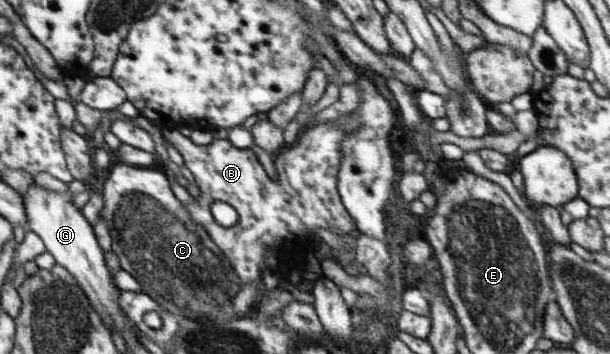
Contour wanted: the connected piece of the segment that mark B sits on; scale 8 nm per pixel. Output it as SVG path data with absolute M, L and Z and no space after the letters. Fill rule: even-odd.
M334 122L307 127L299 133L293 145L280 149L272 156L277 172L276 182L265 174L251 148L238 149L227 139L214 139L210 145L195 145L188 137L181 135L177 128L162 128L163 138L184 157L184 165L200 189L200 196L184 207L229 259L242 287L244 284L257 285L254 302L259 303L266 291L261 273L270 269L265 265L273 262L274 258L279 259L279 267L274 269L277 274L297 269L304 279L305 254L307 250L316 249L317 229L329 229L340 236L357 234L354 220L341 202L337 190L336 175L340 170L340 159L343 158L340 142L345 131L336 127ZM214 201L224 201L234 207L238 213L235 225L225 228L214 220L210 212L210 205ZM304 241L308 241L309 247L301 244Z

